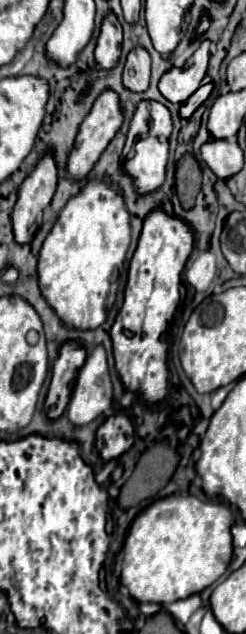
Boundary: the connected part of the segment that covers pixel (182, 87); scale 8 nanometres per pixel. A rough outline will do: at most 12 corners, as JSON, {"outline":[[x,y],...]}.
{"outline":[[210,41],[184,69],[164,73],[160,93],[182,105],[200,87],[210,59]]}

